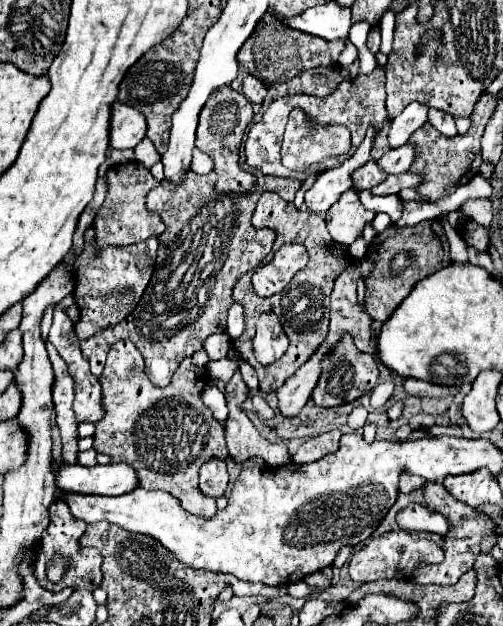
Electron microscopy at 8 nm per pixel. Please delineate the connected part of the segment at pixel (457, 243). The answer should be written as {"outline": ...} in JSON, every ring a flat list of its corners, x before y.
{"outline":[[440,215,442,227,446,231,446,236,450,246,450,255,454,262,465,263,468,261,467,247,464,239,458,235,458,231,448,223,446,215]]}

